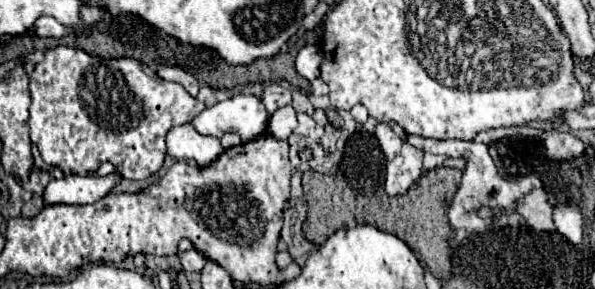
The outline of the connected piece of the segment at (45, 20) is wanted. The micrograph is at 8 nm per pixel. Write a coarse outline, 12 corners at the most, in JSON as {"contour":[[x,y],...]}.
{"contour":[[42,16],[34,24],[37,36],[62,38],[70,28],[52,16]]}

